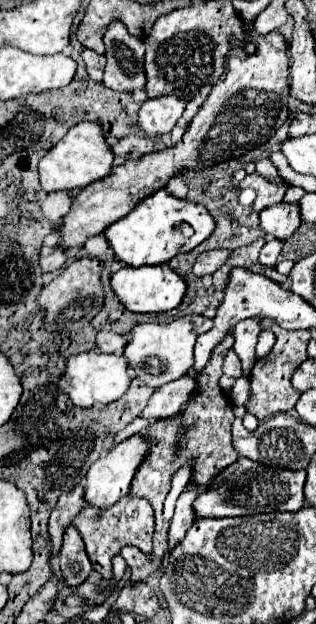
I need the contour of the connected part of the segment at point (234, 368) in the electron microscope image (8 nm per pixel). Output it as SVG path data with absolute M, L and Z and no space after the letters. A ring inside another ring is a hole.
M230 348L226 358L224 358L224 374L230 376L230 378L240 378L242 376L242 364L240 364L240 358L234 352L234 348Z

